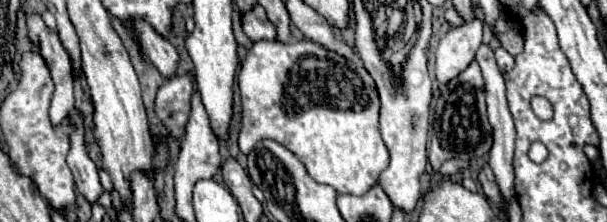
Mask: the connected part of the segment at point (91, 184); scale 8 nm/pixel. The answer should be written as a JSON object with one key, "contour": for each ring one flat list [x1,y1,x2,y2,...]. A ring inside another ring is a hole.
{"contour":[[73,109,71,113,73,119,73,135,71,135,71,151,67,155,67,165,75,175,75,187,77,191,93,205,101,195,103,195,103,187,99,183,99,175,97,175,97,167,89,157,89,151,85,147,85,125,83,125,83,117,81,111]]}

